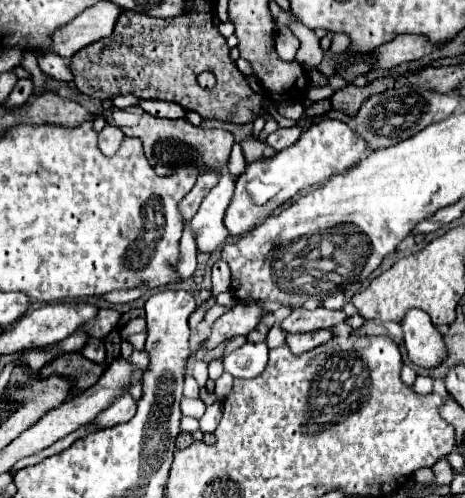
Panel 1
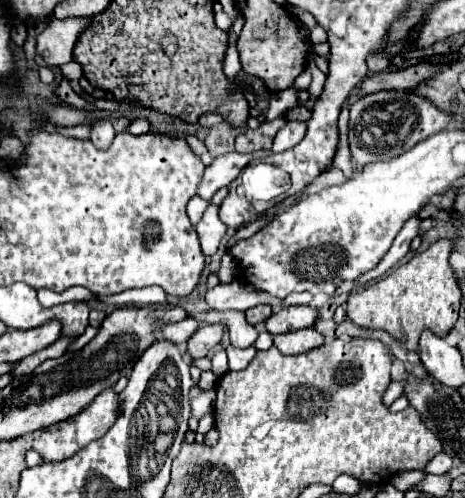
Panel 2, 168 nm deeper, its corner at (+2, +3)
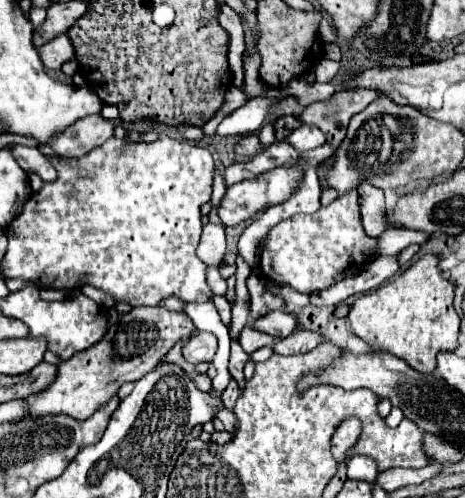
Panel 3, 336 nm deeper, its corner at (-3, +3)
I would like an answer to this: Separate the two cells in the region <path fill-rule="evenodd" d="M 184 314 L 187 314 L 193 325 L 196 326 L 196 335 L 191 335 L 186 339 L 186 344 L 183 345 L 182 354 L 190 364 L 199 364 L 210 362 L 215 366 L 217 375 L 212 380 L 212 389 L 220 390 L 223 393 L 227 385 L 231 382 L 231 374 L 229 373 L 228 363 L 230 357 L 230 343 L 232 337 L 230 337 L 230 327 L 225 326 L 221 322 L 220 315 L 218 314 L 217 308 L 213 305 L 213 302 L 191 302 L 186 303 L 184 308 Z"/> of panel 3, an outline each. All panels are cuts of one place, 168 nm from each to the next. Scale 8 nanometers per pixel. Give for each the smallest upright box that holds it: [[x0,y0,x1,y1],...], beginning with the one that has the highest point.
[[184,301,232,393],[182,331,218,364]]

